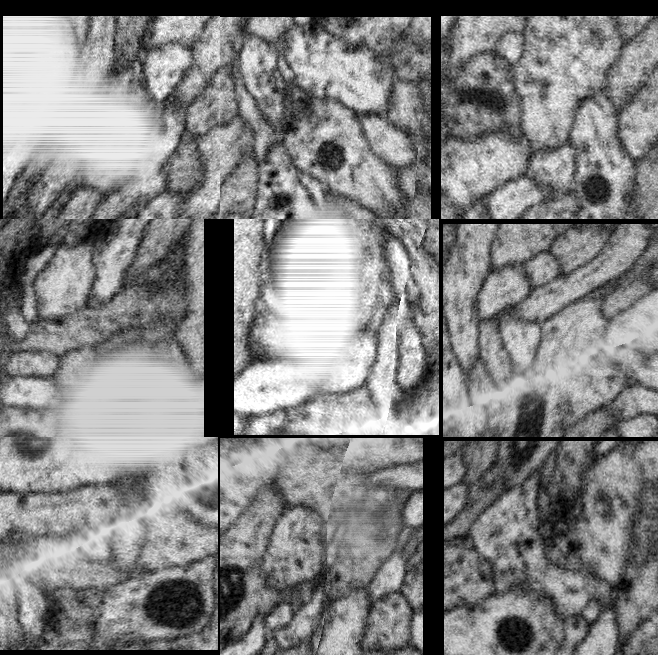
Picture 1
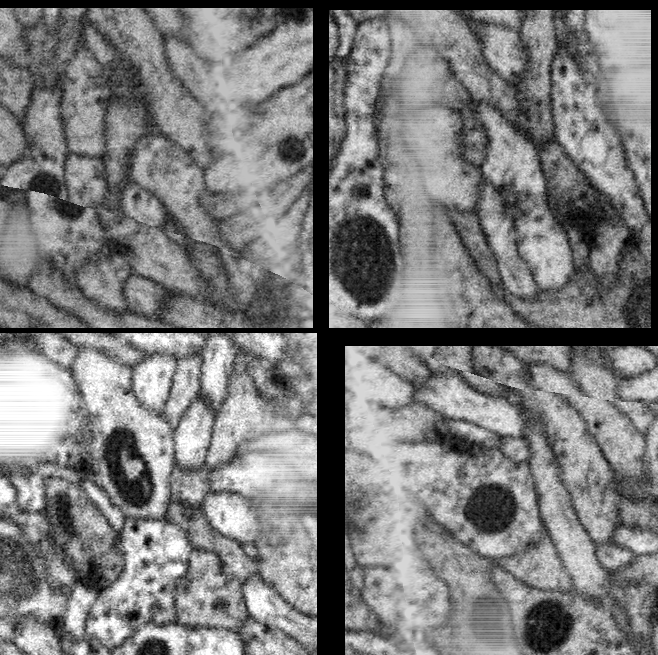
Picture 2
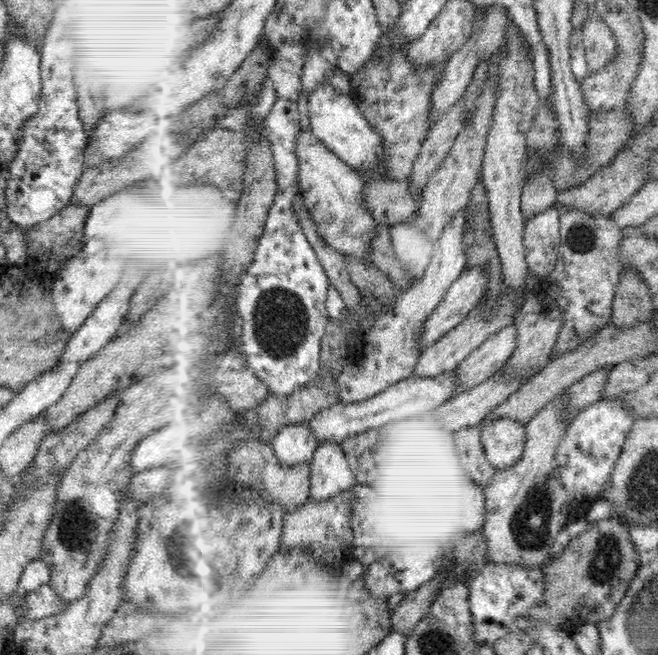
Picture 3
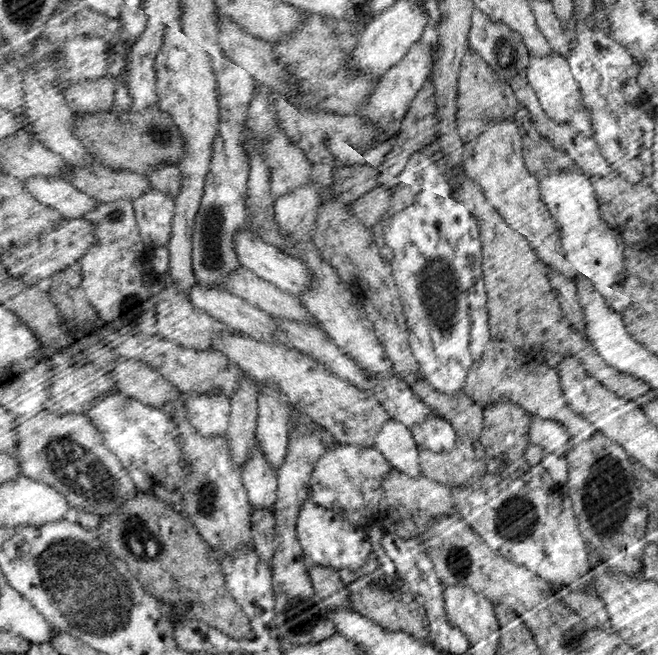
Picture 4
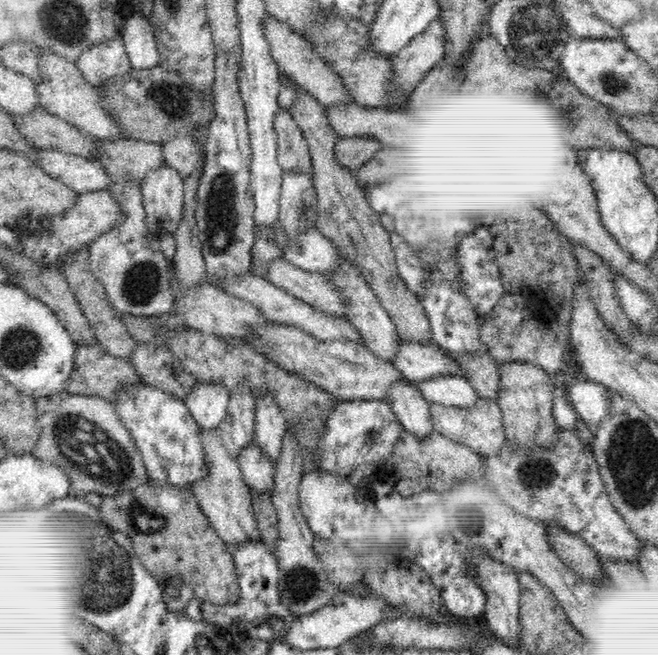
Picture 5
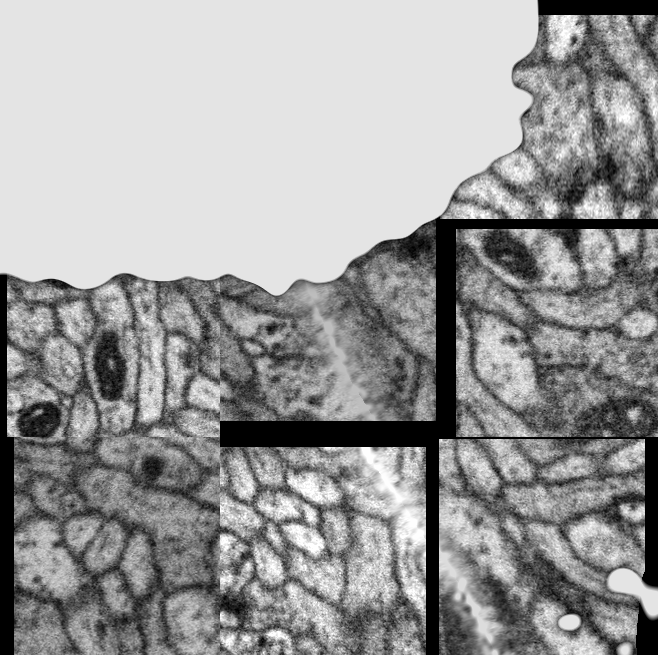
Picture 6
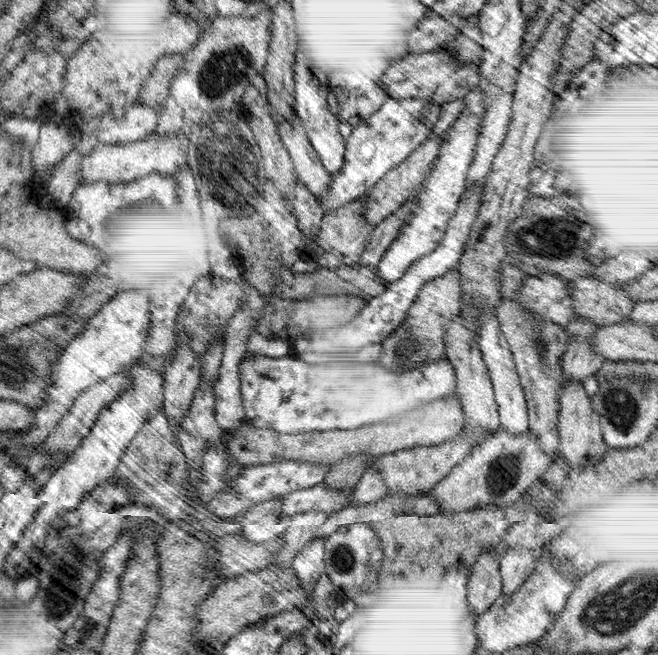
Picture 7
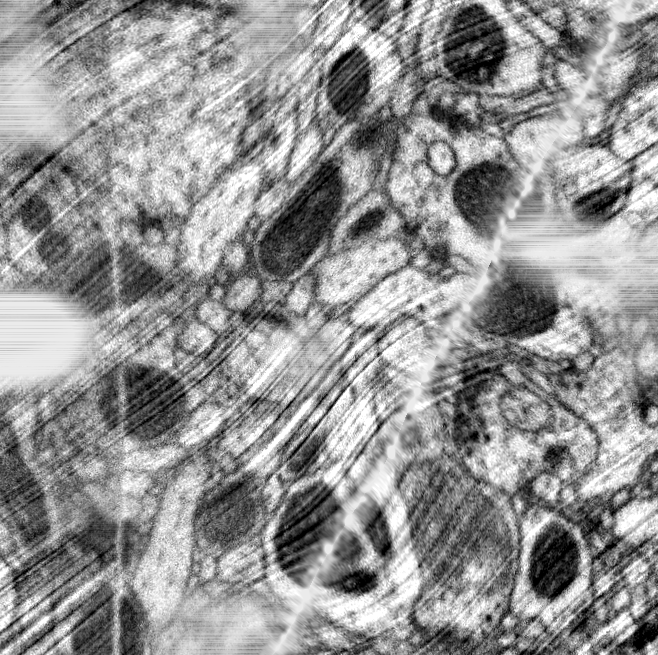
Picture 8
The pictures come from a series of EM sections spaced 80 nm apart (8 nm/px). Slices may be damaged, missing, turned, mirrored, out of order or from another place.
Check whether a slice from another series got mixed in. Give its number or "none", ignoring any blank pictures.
8

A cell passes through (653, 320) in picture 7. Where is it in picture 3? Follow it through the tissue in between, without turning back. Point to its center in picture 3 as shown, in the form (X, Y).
(654, 196)

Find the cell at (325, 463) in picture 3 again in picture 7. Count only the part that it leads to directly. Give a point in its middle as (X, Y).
(308, 565)

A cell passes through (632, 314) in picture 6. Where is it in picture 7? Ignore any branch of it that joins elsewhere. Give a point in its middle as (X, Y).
(0, 267)

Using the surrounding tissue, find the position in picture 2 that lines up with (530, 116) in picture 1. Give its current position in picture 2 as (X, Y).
(99, 118)

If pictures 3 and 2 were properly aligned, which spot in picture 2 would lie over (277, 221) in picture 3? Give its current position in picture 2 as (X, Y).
(367, 148)

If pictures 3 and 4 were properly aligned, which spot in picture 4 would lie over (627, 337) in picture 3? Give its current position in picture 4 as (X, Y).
(74, 319)

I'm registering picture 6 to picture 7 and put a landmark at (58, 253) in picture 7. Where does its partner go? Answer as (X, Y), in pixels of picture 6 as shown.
(582, 312)

